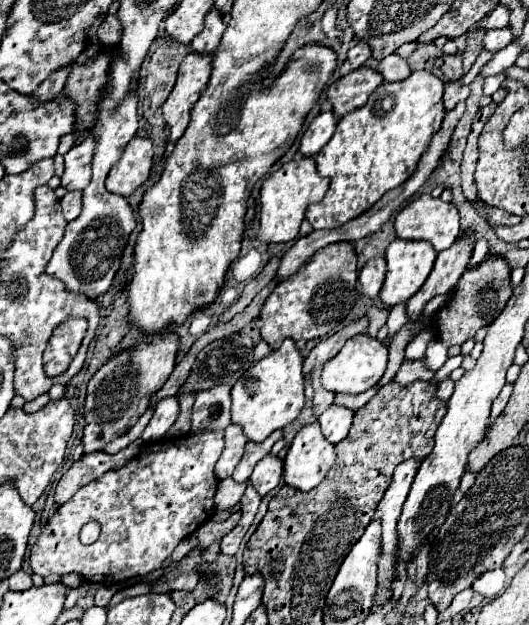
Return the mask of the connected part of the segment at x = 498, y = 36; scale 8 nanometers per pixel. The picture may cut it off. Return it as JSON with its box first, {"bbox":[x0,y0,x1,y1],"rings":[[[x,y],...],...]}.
{"bbox":[483,27,513,51],"rings":[[[503,27],[503,29],[491,29],[485,33],[483,37],[483,47],[487,51],[499,51],[505,45],[509,45],[513,41],[513,31],[511,27]]]}

